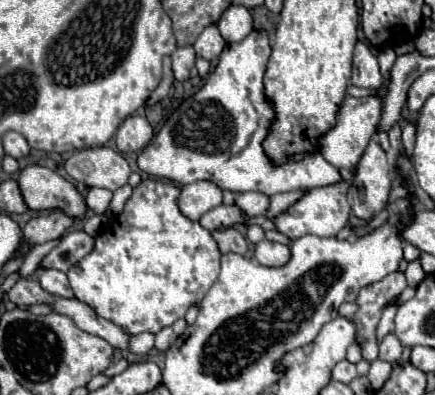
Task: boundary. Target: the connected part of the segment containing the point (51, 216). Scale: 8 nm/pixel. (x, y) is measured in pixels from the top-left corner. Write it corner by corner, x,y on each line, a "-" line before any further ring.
55,210
55,212
49,212
45,216
39,216
39,218
31,218
27,222
27,226
23,228
23,238
25,242
29,242
31,246
35,244
43,244
47,240
55,240
55,238
61,238
69,228
71,228
73,220
69,216
65,216
63,212

